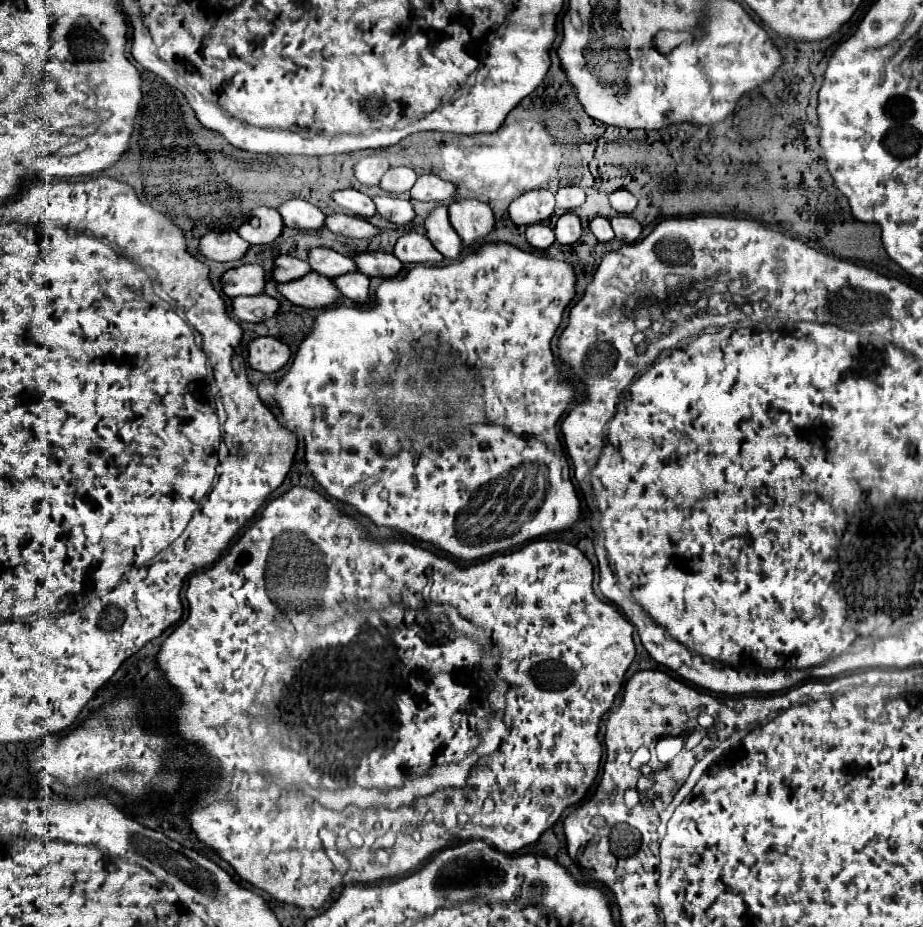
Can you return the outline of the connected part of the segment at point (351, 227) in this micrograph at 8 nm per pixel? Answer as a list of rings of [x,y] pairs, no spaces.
[[[328,215],[326,217],[326,227],[332,233],[350,237],[350,239],[370,239],[382,233],[382,229],[378,229],[376,225],[364,221],[362,217],[356,215]]]

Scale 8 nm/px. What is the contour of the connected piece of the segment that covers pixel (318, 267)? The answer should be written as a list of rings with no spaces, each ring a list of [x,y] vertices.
[[[326,247],[312,249],[310,257],[308,257],[308,263],[312,265],[312,269],[316,273],[322,273],[330,279],[358,271],[356,263],[350,257],[344,257],[344,255],[332,251],[332,249],[326,249]]]

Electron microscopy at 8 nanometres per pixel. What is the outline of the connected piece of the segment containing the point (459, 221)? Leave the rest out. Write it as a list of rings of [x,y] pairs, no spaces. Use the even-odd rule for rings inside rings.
[[[454,201],[448,207],[448,215],[464,247],[472,247],[476,241],[494,231],[492,209],[482,201]]]

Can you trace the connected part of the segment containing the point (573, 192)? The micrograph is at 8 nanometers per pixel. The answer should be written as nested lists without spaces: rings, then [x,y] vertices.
[[[562,187],[556,191],[556,207],[562,211],[578,209],[586,201],[586,193],[580,187]]]

